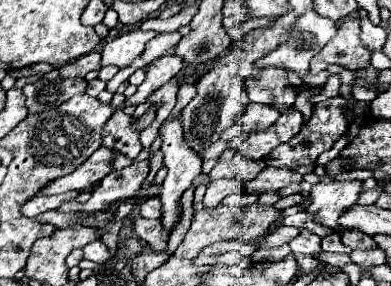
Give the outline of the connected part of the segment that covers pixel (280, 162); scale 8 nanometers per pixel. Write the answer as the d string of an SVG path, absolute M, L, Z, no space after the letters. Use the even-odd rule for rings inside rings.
M341 95L325 99L325 101L317 103L317 105L313 105L313 115L301 127L299 135L295 135L289 143L281 143L275 151L271 151L271 155L267 155L267 159L265 159L267 165L271 165L271 167L287 167L287 169L297 169L299 165L313 165L317 161L317 157L323 151L331 149L333 143L339 139L339 135L345 133L349 123L347 123L343 111L345 111L347 105L349 105L349 101L345 97L341 97Z

